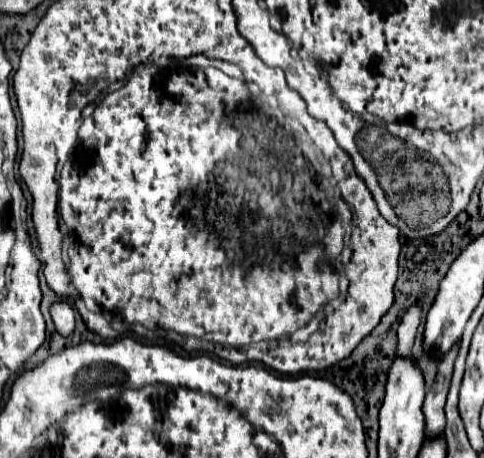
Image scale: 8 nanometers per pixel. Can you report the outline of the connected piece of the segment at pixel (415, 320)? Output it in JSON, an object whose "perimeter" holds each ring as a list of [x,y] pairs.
{"perimeter":[[[415,304],[407,310],[407,314],[403,316],[399,330],[397,330],[397,356],[409,356],[411,348],[413,348],[413,340],[415,340],[415,332],[419,326],[419,318],[421,318],[421,306]]]}

